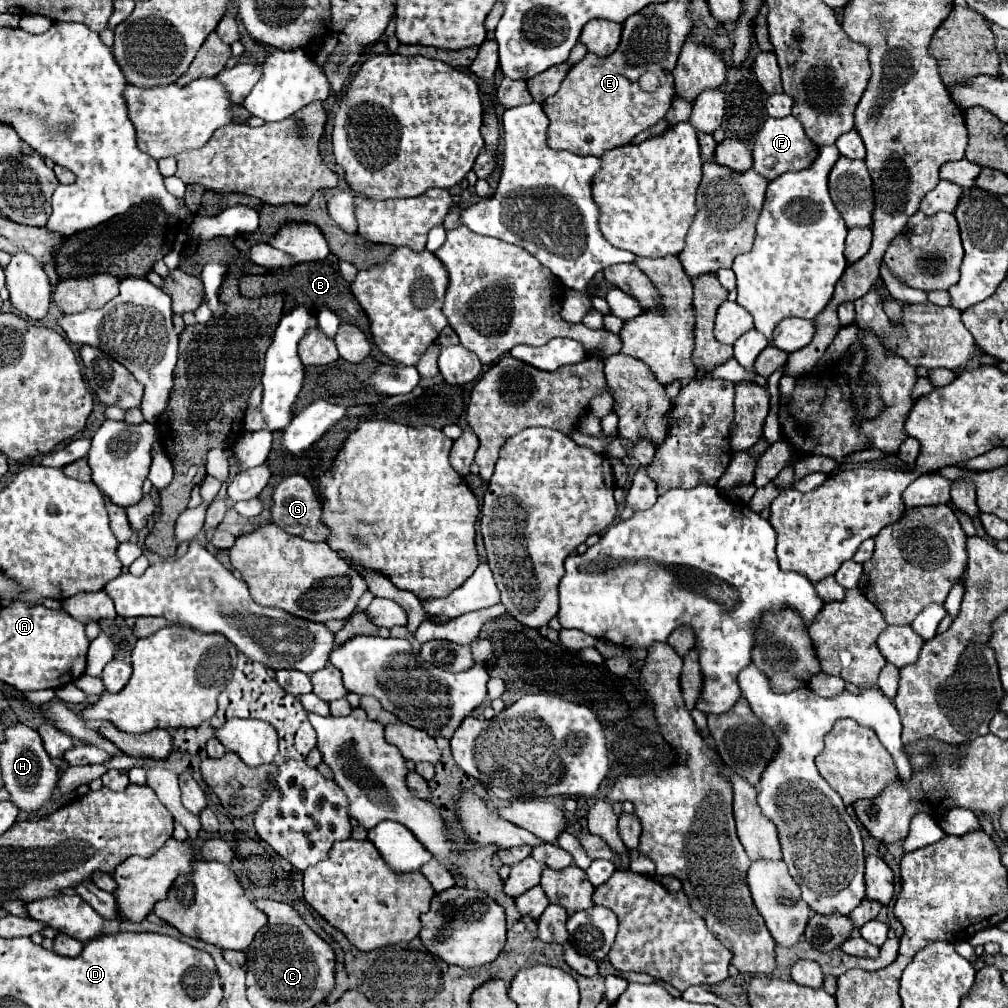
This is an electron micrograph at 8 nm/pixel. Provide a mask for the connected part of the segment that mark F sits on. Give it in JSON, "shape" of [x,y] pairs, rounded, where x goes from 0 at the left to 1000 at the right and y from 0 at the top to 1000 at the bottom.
{"shape":[[[780,115],[780,117],[762,117],[756,125],[756,129],[750,135],[748,141],[748,169],[758,175],[760,179],[768,179],[778,171],[786,171],[786,169],[798,169],[802,167],[808,157],[812,155],[812,145],[808,145],[808,141],[800,135],[796,123],[788,117],[788,115]]]}

